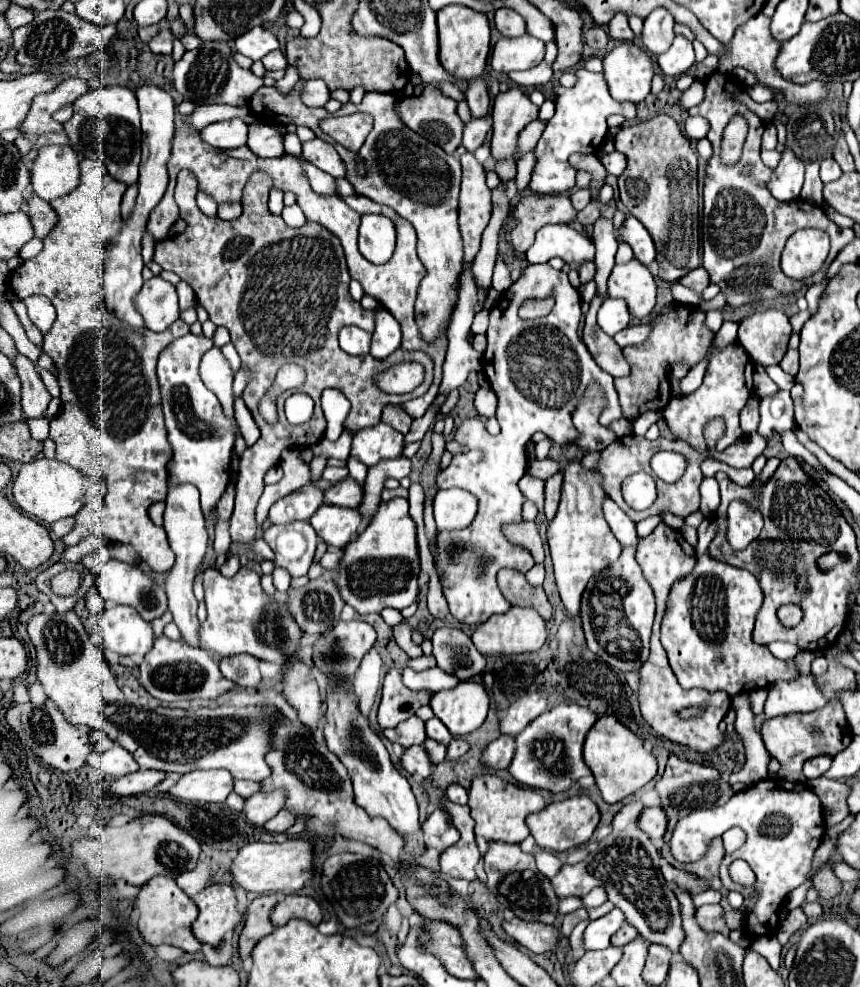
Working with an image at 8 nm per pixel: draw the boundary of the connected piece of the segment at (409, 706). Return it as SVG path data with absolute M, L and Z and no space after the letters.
M391 669L383 679L383 697L379 705L381 729L395 727L397 723L415 715L421 705L429 705L433 691L413 691L403 685L401 669Z

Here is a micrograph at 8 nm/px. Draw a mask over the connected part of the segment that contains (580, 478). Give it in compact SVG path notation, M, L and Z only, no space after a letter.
M569 461L565 465L565 477L561 487L561 503L557 515L547 525L547 543L553 557L555 579L559 595L569 615L577 617L581 607L581 593L593 575L615 563L621 555L621 545L609 529L603 515L603 501L607 493L601 485L597 469L585 469L581 461Z

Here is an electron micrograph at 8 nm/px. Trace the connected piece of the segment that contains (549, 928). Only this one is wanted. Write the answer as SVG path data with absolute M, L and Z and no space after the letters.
M517 917L511 921L503 921L503 929L523 947L527 947L533 953L545 953L557 947L561 933L553 925L545 923L527 923Z

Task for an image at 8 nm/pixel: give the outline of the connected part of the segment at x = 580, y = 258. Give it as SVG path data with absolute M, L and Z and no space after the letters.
M545 225L527 249L525 259L529 263L547 263L553 257L573 265L593 261L593 241L569 225Z

